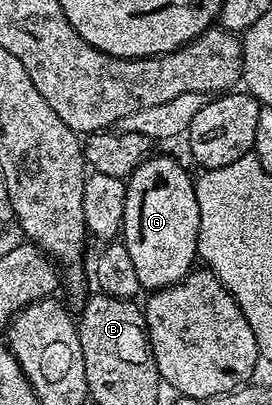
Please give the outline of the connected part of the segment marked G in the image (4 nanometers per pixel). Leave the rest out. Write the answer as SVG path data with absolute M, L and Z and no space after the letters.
M148 156L126 178L126 211L122 240L126 251L130 251L130 260L138 270L138 283L144 291L155 291L180 284L189 273L193 272L198 261L196 244L200 230L200 216L193 174L188 174L172 157L156 156Z

